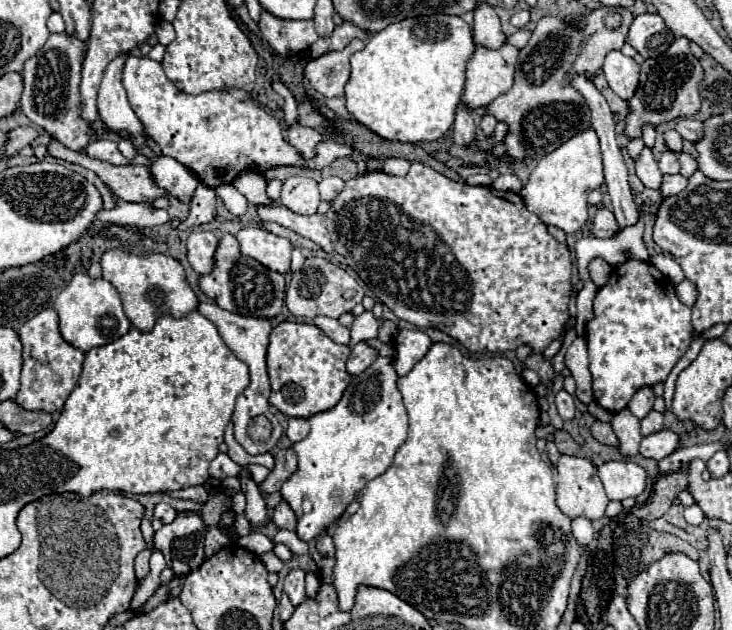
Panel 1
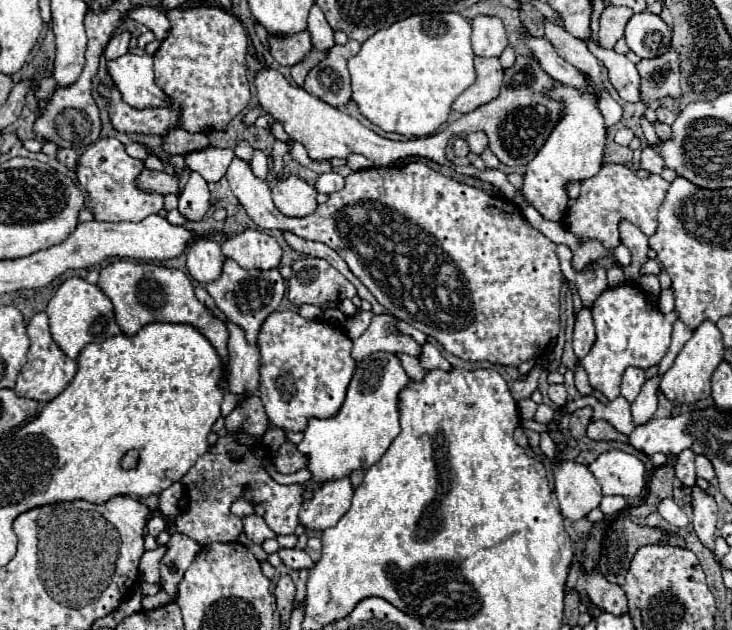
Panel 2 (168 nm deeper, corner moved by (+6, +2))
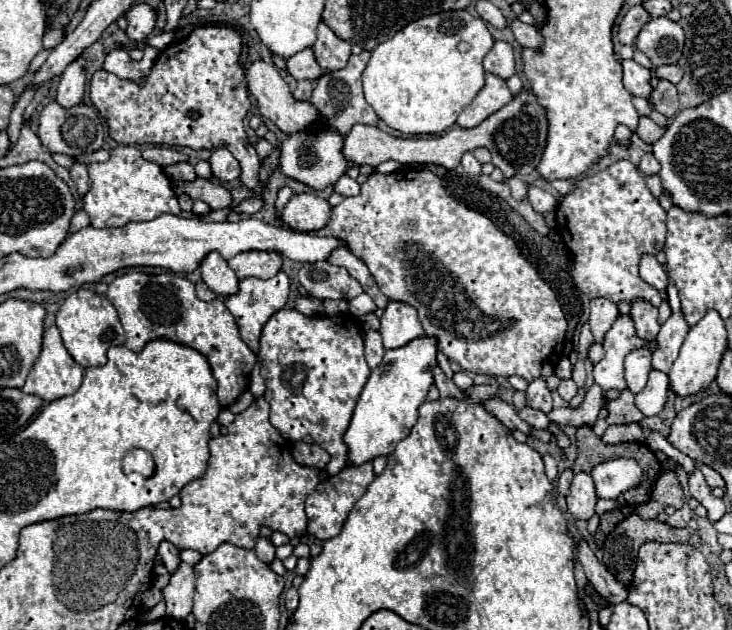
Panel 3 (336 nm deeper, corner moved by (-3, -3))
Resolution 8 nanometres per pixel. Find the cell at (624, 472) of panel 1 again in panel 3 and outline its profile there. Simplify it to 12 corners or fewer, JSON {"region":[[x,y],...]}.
{"region":[[634,459],[604,461],[590,475],[600,499],[642,483]]}

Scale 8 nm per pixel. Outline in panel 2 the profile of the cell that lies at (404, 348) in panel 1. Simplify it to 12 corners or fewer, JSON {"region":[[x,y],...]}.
{"region":[[425,342],[419,364],[423,370],[449,370],[451,364],[439,350]]}

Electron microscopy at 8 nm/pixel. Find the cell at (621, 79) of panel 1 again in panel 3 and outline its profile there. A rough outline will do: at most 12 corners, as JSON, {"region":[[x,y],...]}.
{"region":[[622,61],[624,87],[638,97],[652,93],[650,69]]}

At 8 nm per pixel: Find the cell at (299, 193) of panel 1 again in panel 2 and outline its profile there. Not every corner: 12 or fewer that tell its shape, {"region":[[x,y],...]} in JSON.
{"region":[[297,174],[273,186],[273,202],[285,216],[317,208],[315,188]]}

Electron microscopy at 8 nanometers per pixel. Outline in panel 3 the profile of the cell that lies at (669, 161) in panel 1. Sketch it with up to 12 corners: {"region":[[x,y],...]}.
{"region":[[644,153],[638,169],[644,175],[656,175],[660,163],[652,153]]}

